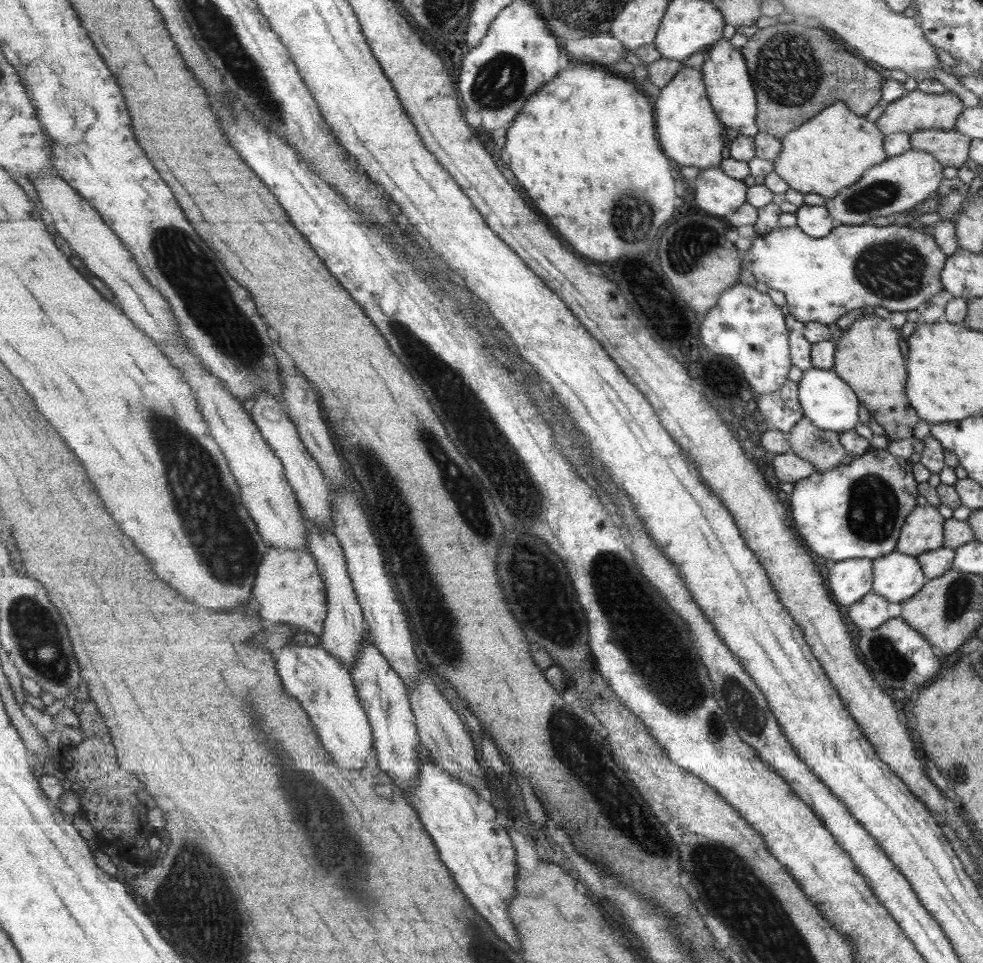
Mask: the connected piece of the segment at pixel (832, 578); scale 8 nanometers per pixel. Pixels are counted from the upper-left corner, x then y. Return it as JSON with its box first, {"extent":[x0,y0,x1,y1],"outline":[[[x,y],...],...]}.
{"extent":[827,559,873,607],"outline":[[[867,559],[840,560],[829,568],[827,581],[833,601],[849,607],[872,591],[873,564]]]}

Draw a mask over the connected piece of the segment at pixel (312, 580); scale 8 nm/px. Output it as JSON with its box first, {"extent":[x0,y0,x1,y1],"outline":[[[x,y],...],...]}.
{"extent":[253,548,328,636],"outline":[[[272,548],[265,556],[253,586],[253,598],[259,605],[261,619],[276,625],[292,624],[303,631],[321,636],[328,618],[328,590],[311,551]]]}

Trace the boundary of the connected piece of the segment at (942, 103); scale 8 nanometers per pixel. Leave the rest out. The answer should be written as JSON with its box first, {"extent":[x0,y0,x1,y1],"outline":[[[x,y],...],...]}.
{"extent":[874,89,964,136],"outline":[[[917,89],[905,91],[905,96],[901,99],[886,105],[881,116],[874,122],[880,126],[884,136],[893,135],[895,132],[911,134],[930,129],[951,131],[956,127],[957,118],[964,111],[964,104],[960,98],[949,91],[945,95],[929,95]]]}

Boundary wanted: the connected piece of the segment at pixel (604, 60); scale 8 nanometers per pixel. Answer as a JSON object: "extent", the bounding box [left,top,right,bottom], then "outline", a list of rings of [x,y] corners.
{"extent":[564,32,631,67],"outline":[[[611,32],[579,40],[566,40],[564,47],[570,59],[601,67],[611,67],[619,60],[626,60],[626,54],[631,53]]]}

